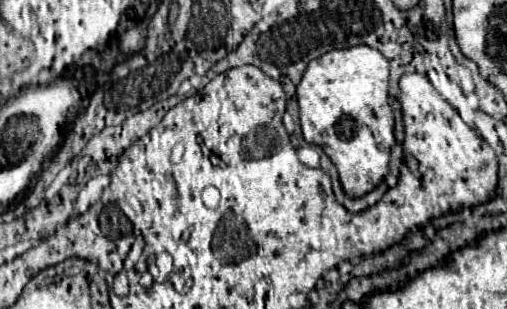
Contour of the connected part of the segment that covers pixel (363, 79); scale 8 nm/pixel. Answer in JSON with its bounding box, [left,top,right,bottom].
[297,45,395,197]

